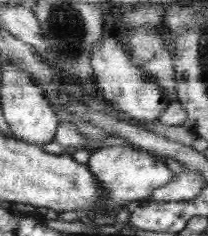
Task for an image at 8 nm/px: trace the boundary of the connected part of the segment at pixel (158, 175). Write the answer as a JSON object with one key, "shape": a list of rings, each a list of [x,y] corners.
{"shape":[[[131,146],[98,148],[91,152],[86,165],[89,166],[89,173],[93,174],[93,178],[97,178],[97,185],[101,186],[101,203],[103,205],[99,210],[102,210],[104,206],[102,189],[105,189],[109,195],[109,209],[115,211],[115,207],[119,207],[123,203],[127,205],[127,203],[135,203],[137,200],[149,197],[156,187],[163,187],[175,176],[161,158]]]}

